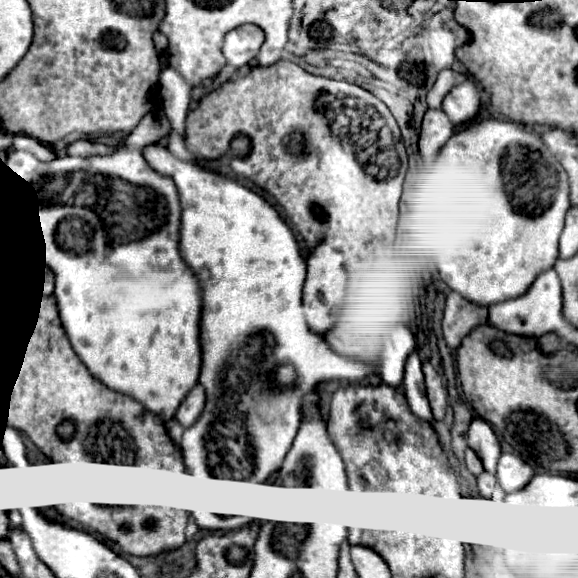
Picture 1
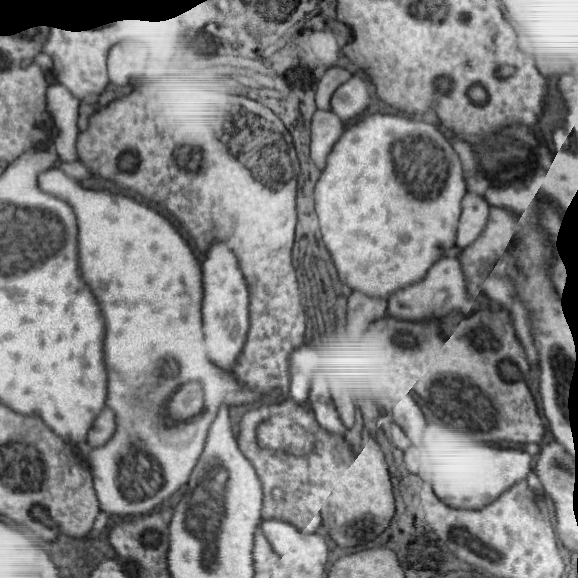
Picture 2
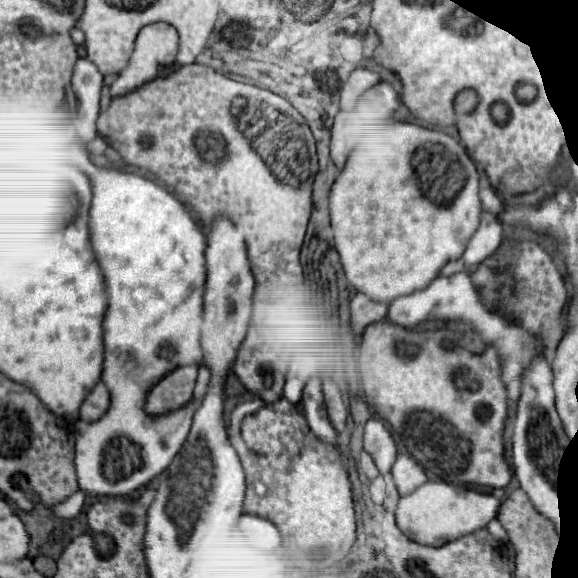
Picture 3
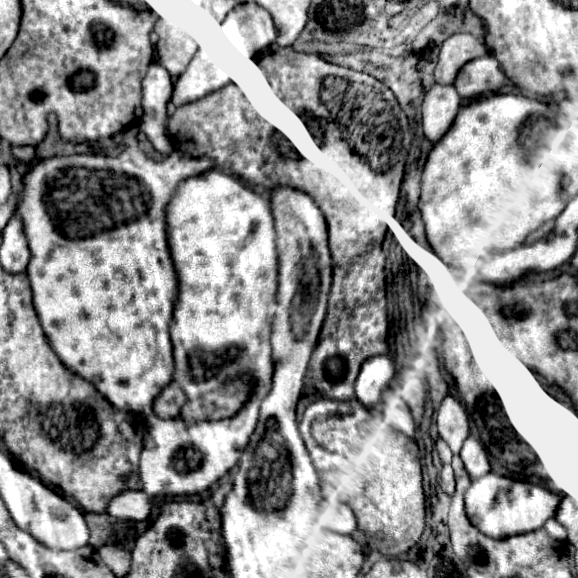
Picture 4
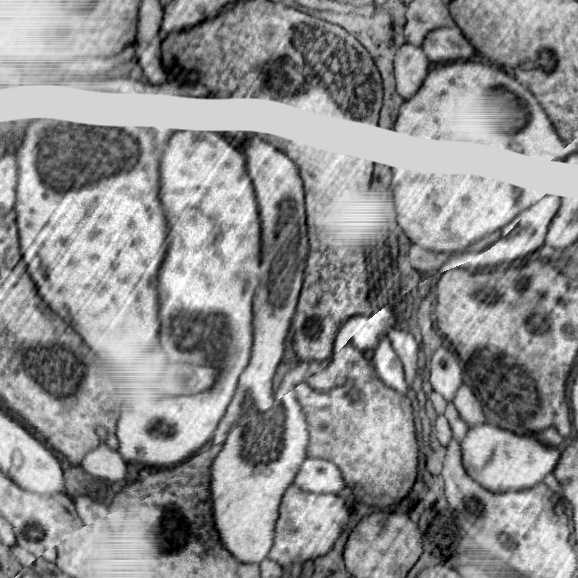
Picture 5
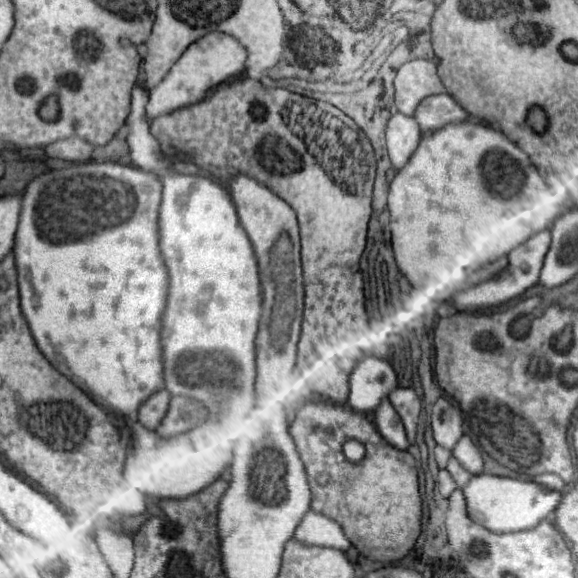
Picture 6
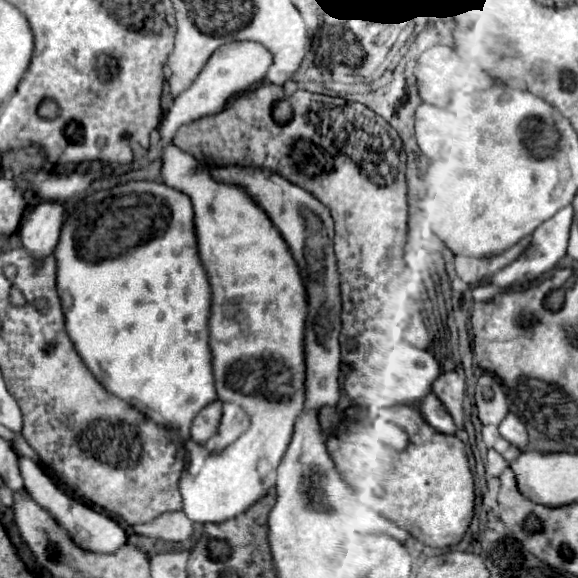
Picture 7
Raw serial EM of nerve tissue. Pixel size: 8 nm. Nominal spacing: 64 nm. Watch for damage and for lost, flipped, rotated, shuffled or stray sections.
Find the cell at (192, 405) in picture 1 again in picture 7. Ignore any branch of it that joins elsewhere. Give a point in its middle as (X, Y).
(208, 421)

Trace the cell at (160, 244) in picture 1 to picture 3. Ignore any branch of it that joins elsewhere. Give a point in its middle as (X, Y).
(36, 300)

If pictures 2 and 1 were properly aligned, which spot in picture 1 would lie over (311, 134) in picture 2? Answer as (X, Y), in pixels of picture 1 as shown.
(424, 133)

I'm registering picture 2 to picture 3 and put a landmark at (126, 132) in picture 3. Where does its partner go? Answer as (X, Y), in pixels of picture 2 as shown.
(109, 154)

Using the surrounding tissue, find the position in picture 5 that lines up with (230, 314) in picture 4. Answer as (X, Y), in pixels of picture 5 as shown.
(214, 274)

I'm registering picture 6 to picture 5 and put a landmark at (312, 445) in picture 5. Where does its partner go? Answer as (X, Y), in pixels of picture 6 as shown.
(314, 497)

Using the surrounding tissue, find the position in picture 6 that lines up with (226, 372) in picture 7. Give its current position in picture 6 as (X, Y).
(180, 363)

